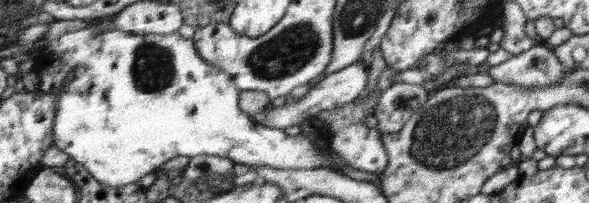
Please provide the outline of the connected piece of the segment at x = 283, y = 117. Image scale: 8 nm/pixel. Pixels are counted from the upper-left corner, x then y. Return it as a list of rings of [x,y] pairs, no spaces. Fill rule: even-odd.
[[[361,60],[361,62],[349,65],[339,72],[325,75],[315,87],[309,88],[305,97],[301,97],[297,101],[285,103],[280,107],[270,106],[263,113],[253,116],[253,121],[265,127],[273,127],[281,130],[291,126],[300,126],[303,120],[315,119],[315,116],[323,112],[323,110],[341,107],[341,105],[355,100],[357,96],[361,96],[364,93],[365,87],[367,87],[367,79],[369,79],[369,66]]]

